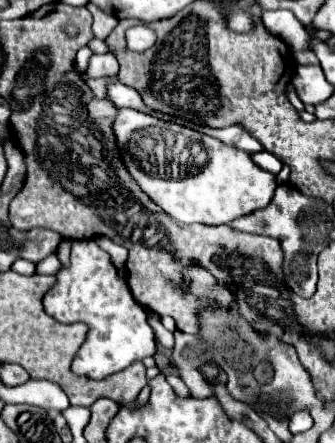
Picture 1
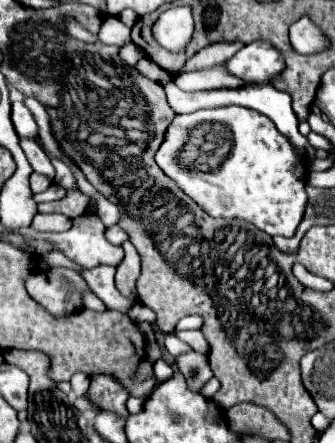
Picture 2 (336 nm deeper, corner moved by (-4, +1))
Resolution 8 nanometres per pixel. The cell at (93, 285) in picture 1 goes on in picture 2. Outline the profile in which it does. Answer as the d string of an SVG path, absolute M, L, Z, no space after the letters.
M172 333L172 335L166 335L166 349L168 349L168 353L172 353L174 357L184 355L184 353L190 351L190 347L188 347L184 341L180 341L174 333Z

